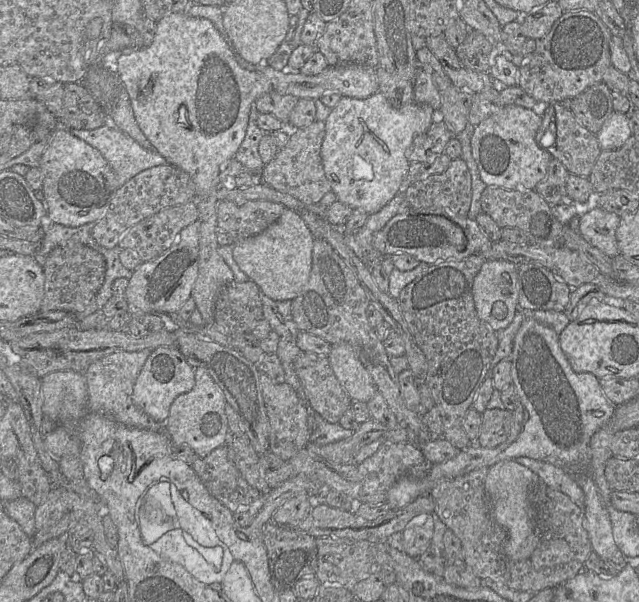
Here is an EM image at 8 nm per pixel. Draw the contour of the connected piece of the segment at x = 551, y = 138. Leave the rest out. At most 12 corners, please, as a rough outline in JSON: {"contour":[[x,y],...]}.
{"contour":[[569,107],[541,108],[537,144],[588,177],[601,148]]}

